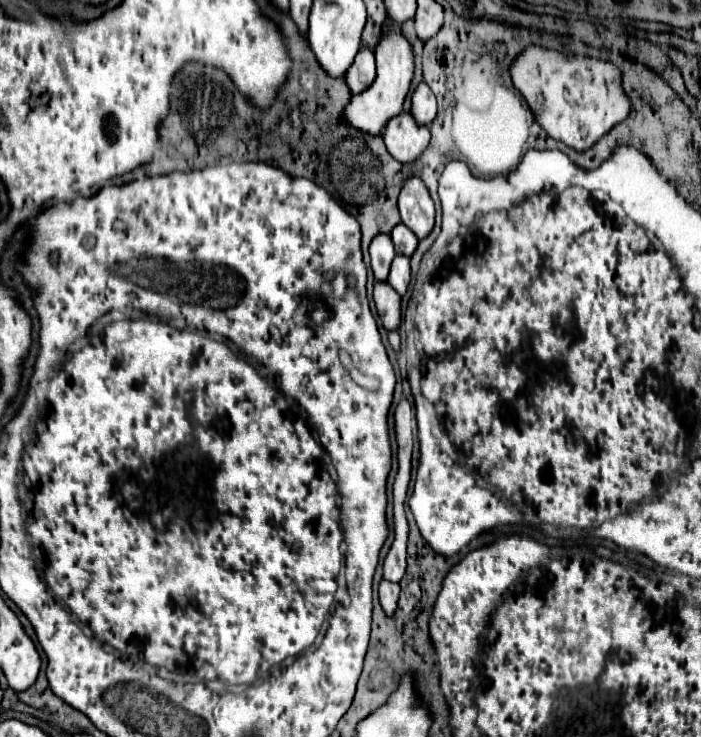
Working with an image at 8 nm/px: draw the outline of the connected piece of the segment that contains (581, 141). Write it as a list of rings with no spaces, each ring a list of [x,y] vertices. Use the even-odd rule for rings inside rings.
[[[530,45],[510,65],[510,77],[536,115],[536,123],[552,139],[562,141],[576,151],[590,149],[614,125],[624,121],[632,109],[632,101],[622,89],[622,71],[618,65],[604,59],[564,55],[560,51]],[[602,71],[618,71],[618,75],[598,75]]]

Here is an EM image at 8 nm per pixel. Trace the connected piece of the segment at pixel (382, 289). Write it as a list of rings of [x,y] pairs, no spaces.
[[[376,281],[374,285],[374,301],[378,315],[384,323],[386,329],[398,329],[400,317],[402,317],[402,305],[400,305],[400,295],[388,281]]]

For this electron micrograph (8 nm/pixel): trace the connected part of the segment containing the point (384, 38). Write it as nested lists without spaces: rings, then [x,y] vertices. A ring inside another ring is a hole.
[[[390,17],[384,21],[384,29],[382,29],[380,41],[376,45],[376,71],[378,71],[378,75],[376,75],[374,83],[366,91],[354,95],[350,105],[344,111],[346,121],[350,125],[354,125],[354,127],[358,127],[362,131],[368,131],[372,135],[380,133],[384,123],[402,111],[402,103],[404,103],[404,97],[406,97],[406,93],[410,89],[412,75],[414,75],[412,45],[400,33],[400,25],[396,21],[392,21]]]

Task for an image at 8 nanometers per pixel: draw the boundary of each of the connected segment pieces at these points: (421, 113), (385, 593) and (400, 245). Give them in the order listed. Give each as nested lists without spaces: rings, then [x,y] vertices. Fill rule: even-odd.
[[[424,81],[416,87],[412,95],[412,115],[420,125],[428,125],[436,117],[436,97]]]
[[[382,579],[378,593],[380,593],[380,605],[382,605],[382,609],[384,609],[388,615],[392,615],[392,613],[396,611],[396,605],[398,605],[400,585],[398,585],[398,583],[392,583],[392,581]]]
[[[398,223],[394,229],[392,229],[392,241],[394,241],[394,247],[396,247],[396,253],[400,255],[412,255],[416,245],[418,245],[418,237],[404,225],[404,223]]]

